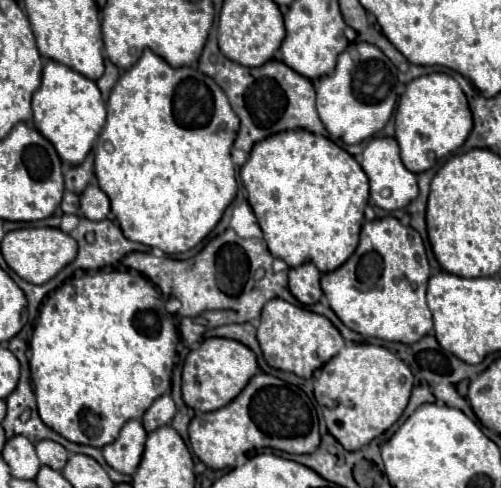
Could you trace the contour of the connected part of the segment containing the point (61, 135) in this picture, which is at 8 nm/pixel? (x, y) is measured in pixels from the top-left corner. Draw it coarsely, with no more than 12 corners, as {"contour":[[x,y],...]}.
{"contour":[[45,63],[35,129],[79,165],[105,125],[95,81]]}

